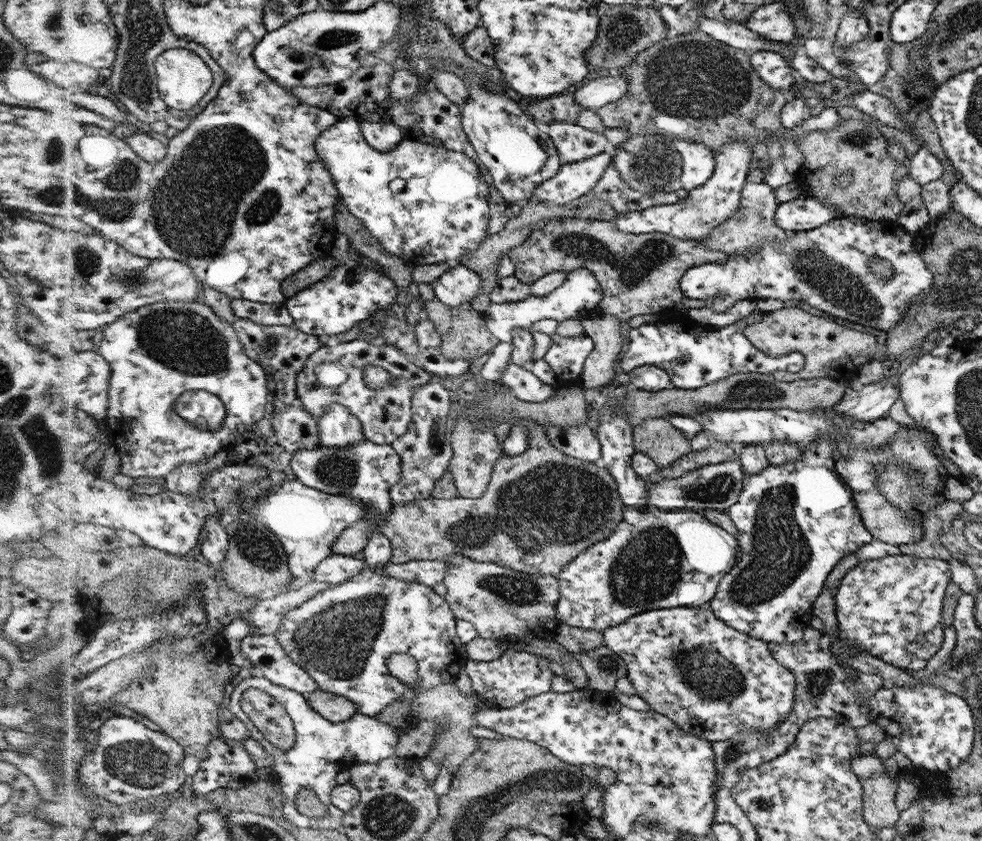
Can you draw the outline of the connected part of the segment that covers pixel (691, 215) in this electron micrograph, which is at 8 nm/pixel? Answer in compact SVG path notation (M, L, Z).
M750 142L732 143L724 145L720 153L716 154L715 173L702 187L695 188L688 193L686 200L672 205L657 205L642 211L618 214L614 227L625 233L646 234L662 233L675 236L679 240L703 240L715 226L722 224L730 215L736 212L740 201L741 191L747 182L750 172L750 162L754 153L754 145Z

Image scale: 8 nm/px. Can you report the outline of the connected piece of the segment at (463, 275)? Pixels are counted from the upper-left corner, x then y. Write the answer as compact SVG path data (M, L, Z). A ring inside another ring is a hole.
M453 264L450 271L438 277L432 283L435 298L446 306L460 306L481 296L480 278L470 269Z

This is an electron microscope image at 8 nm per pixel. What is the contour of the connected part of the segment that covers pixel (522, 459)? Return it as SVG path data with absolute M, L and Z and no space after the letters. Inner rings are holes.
M527 423L529 428L530 446L522 454L507 455L502 452L494 463L489 488L480 497L475 499L463 499L460 497L448 499L430 497L426 500L416 500L395 506L383 518L379 524L378 533L383 534L388 540L392 541L394 556L392 562L402 564L410 561L440 561L446 560L453 555L461 554L467 557L472 557L475 561L484 561L485 563L494 563L503 565L504 567L515 569L518 572L527 572L528 574L543 574L546 576L558 576L568 563L576 559L584 550L591 547L593 544L599 543L601 540L607 539L614 530L623 522L623 503L622 497L619 495L618 482L611 472L599 463L577 459L573 456L568 456L559 448L551 443L547 437L546 428L542 425Z

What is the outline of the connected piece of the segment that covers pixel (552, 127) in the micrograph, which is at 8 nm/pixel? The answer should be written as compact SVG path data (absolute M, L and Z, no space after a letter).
M552 121L547 130L551 140L559 148L560 157L568 163L580 162L612 149L602 133L591 132L580 125Z

